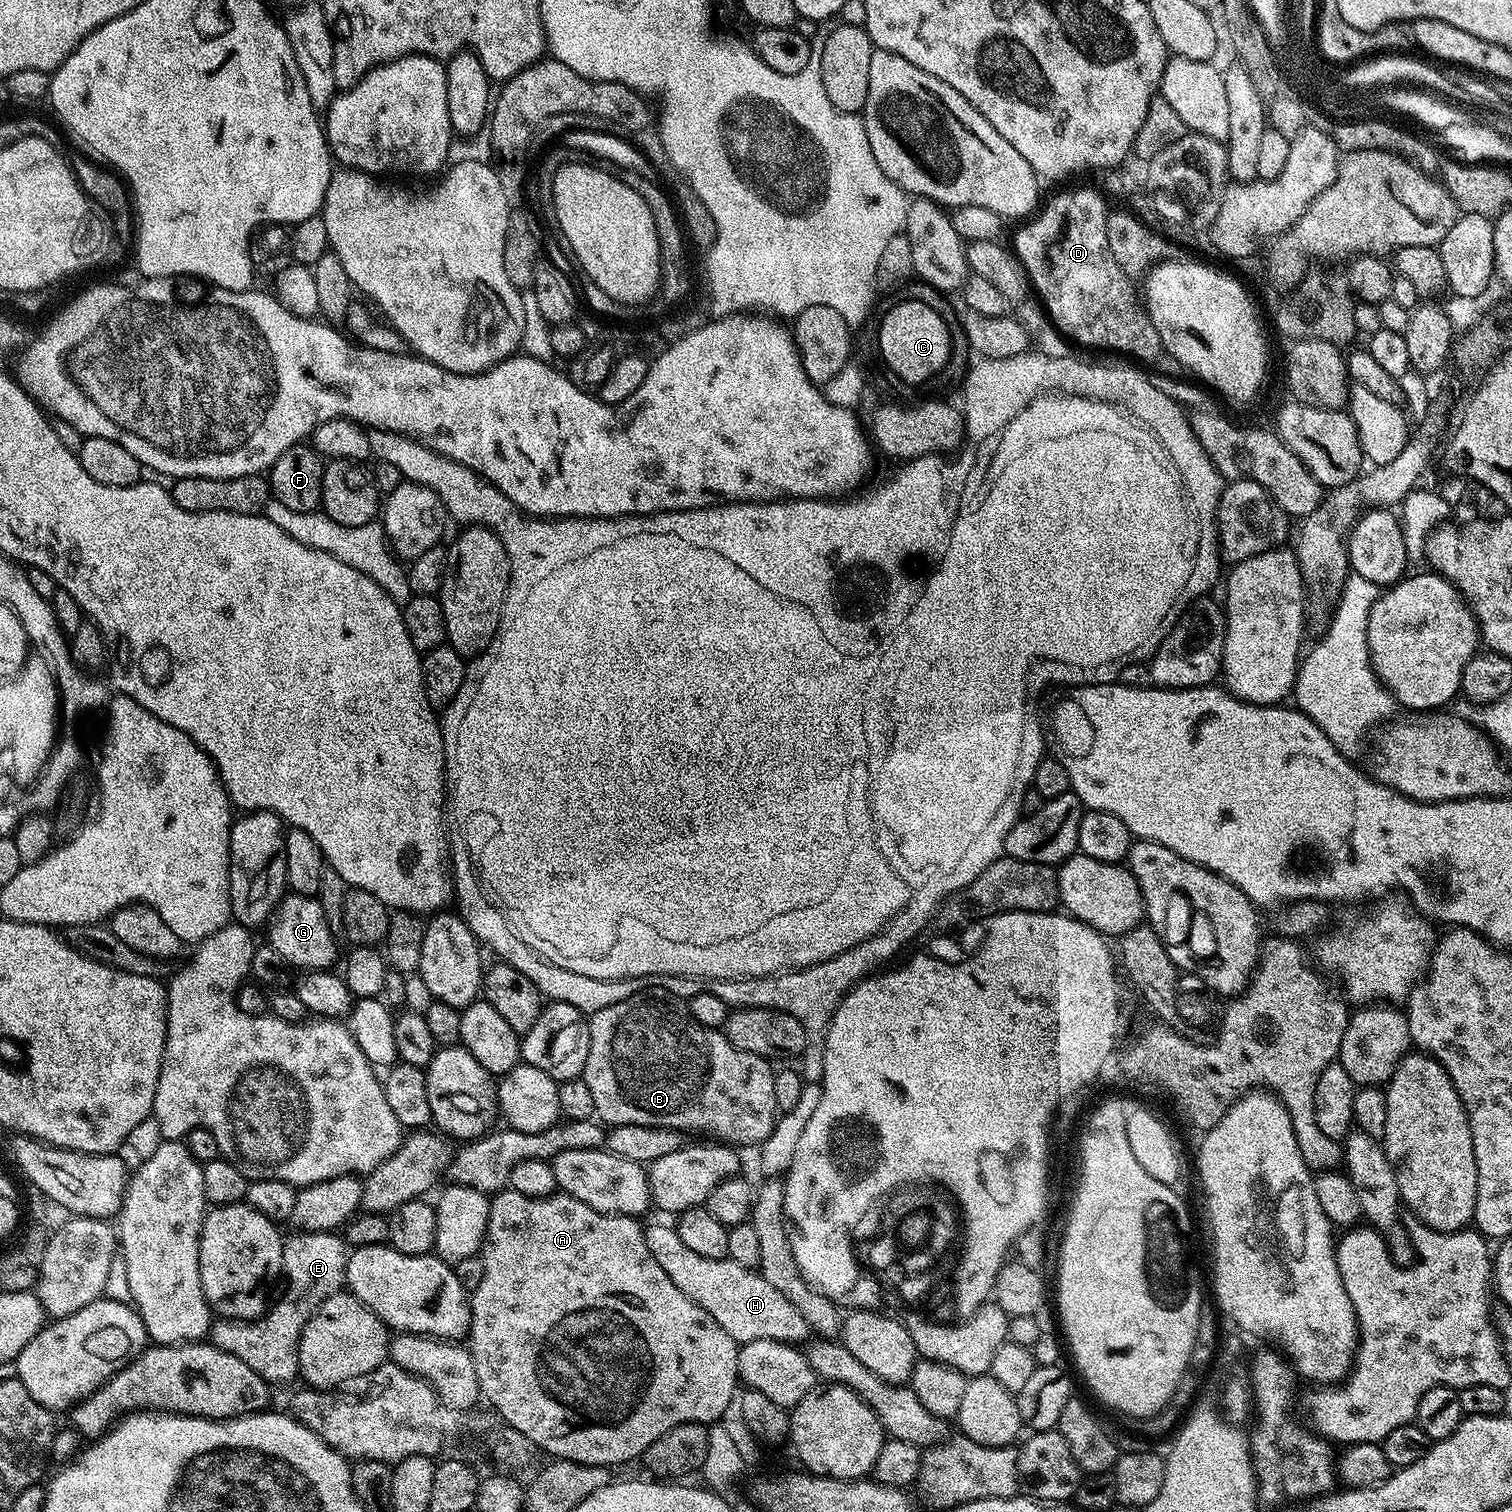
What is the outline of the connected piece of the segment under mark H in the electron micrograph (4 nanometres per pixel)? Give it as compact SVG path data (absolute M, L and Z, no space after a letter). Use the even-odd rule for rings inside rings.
M664 1224L647 1225L644 1228L644 1241L654 1262L658 1262L658 1266L662 1266L662 1270L666 1270L670 1276L670 1282L674 1282L674 1286L678 1286L686 1298L702 1306L702 1310L706 1310L706 1314L710 1314L710 1318L714 1318L714 1322L718 1322L726 1334L733 1336L737 1345L769 1338L787 1338L792 1344L809 1339L810 1329L806 1318L802 1318L792 1303L777 1288L770 1286L759 1271L727 1258L702 1258L700 1254L694 1254L694 1250L687 1248L682 1238L678 1238L675 1227L669 1225L668 1228Z

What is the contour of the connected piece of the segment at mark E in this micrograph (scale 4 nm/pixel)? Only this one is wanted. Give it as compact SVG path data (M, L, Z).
M300 1232L284 1246L283 1275L288 1275L284 1297L273 1303L258 1320L230 1320L220 1318L212 1325L211 1343L224 1352L234 1354L254 1370L269 1385L288 1384L297 1379L300 1371L298 1350L300 1335L308 1320L326 1298L341 1291L346 1284L349 1245L336 1232Z

